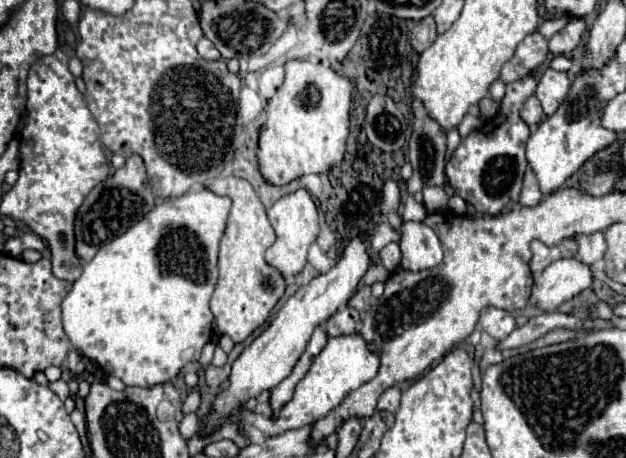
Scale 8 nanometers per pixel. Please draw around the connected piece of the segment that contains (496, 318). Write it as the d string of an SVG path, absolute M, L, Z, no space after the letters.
M486 307L480 313L480 325L496 341L506 339L516 329L514 317L508 311L502 311L502 309L496 309L496 307Z

